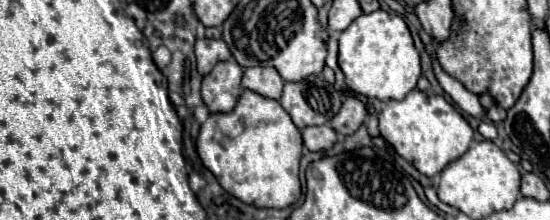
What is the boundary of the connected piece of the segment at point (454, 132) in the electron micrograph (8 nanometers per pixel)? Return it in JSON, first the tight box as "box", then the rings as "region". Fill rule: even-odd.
{"box":[378,90,472,178],"region":[[[412,90],[404,100],[390,100],[378,114],[378,120],[382,138],[390,142],[406,162],[410,162],[428,178],[442,172],[448,162],[460,158],[460,154],[464,154],[472,142],[470,124],[444,96],[438,94],[428,96],[426,92]]]}

